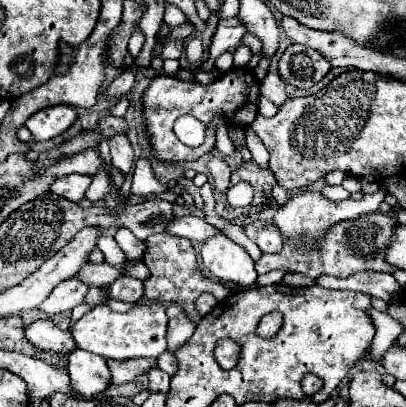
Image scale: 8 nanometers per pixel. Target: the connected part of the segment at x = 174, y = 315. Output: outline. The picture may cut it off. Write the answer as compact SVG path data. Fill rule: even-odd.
M176 302L168 304L166 308L168 314L168 352L174 352L176 348L180 348L184 342L190 340L190 336L194 334L194 322L190 322L188 314L182 310L182 306L178 306Z

